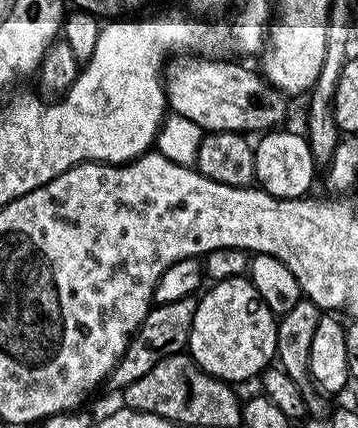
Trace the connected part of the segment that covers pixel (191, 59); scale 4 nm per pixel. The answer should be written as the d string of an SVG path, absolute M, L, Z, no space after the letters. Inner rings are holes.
M179 54L168 59L163 73L163 89L167 91L167 106L174 115L189 118L189 122L197 122L204 133L240 132L242 134L263 134L275 130L287 116L288 97L280 92L258 71L246 68L246 63L236 62L231 58L208 58L194 54Z

